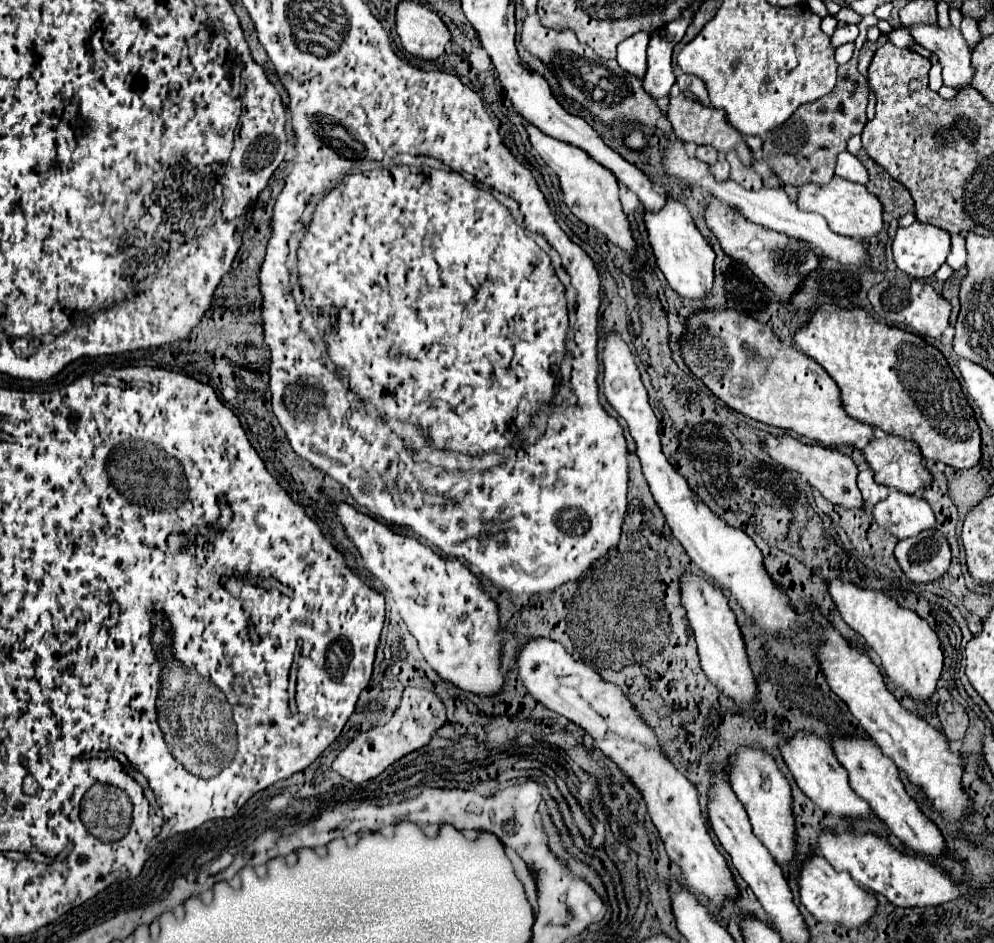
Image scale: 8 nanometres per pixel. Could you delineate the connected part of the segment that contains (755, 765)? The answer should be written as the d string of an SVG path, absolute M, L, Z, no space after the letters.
M758 746L738 748L736 756L732 758L730 770L732 790L736 792L738 800L744 804L750 824L754 828L756 838L770 850L772 858L780 866L790 866L796 856L796 820L794 820L794 802L790 794L790 784L786 776L778 770L774 758L762 752Z

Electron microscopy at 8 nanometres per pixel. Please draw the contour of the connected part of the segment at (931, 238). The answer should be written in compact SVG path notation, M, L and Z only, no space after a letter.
M916 220L906 228L898 228L892 252L902 272L912 278L928 278L946 262L950 254L950 234Z

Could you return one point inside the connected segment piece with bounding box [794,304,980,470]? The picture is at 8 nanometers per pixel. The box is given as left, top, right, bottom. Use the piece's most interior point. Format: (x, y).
(892, 379)

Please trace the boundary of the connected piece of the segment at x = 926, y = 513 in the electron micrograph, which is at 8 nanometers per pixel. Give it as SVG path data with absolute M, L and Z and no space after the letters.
M892 490L886 500L876 504L872 516L880 528L888 530L898 540L936 526L934 512L924 498L902 494L898 490Z

